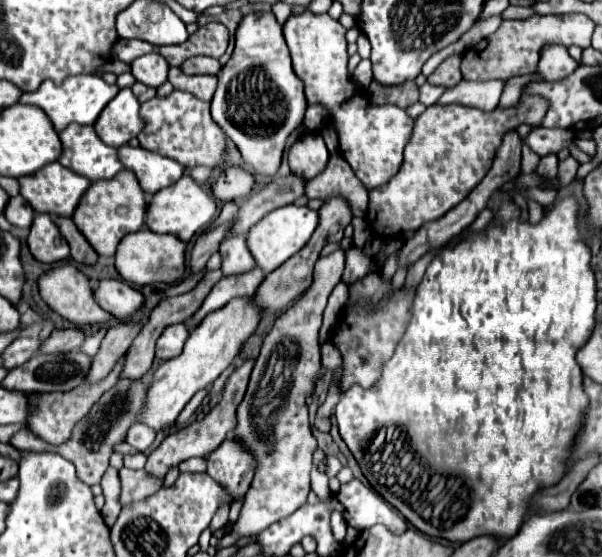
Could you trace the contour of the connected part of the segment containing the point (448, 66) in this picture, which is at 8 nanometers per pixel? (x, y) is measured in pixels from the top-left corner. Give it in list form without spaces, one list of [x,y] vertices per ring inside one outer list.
[[[452,54],[448,56],[430,76],[428,82],[436,84],[436,86],[456,86],[462,80],[462,72],[460,72],[460,64],[462,64],[464,54]]]

